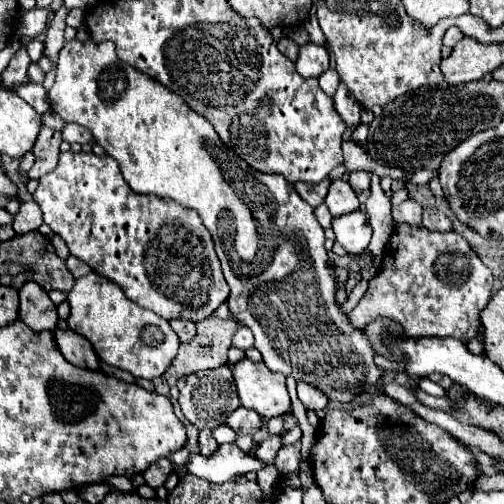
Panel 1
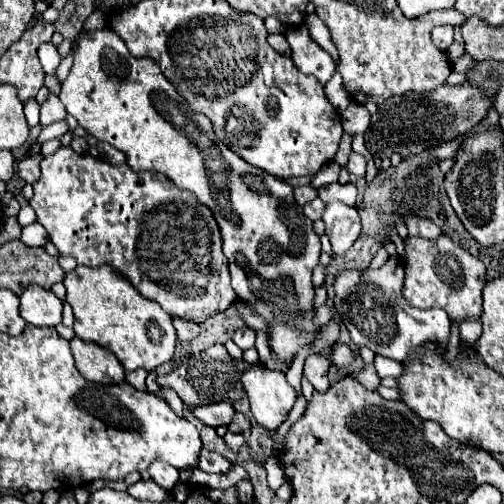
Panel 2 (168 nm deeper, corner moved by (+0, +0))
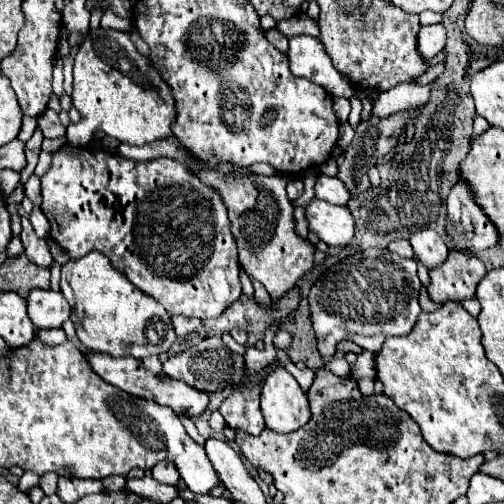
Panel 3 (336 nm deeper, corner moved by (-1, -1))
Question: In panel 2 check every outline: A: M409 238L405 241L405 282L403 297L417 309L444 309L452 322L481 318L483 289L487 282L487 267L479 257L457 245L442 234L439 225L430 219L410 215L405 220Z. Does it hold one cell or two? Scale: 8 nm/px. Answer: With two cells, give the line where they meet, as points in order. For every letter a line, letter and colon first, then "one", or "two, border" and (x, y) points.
A: two, border (443, 234), (433, 240), (409, 236)

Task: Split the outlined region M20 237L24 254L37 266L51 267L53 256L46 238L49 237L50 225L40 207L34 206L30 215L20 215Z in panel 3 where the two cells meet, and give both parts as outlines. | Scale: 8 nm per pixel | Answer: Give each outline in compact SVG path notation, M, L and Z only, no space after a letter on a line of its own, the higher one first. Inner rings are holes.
M34 206L30 215L27 217L29 221L31 221L35 234L37 234L38 238L46 239L49 237L50 225L40 207Z
M24 214L20 215L19 221L21 223L20 237L24 254L28 256L31 262L37 266L51 267L53 263L53 256L46 239L38 238L33 229L31 221Z

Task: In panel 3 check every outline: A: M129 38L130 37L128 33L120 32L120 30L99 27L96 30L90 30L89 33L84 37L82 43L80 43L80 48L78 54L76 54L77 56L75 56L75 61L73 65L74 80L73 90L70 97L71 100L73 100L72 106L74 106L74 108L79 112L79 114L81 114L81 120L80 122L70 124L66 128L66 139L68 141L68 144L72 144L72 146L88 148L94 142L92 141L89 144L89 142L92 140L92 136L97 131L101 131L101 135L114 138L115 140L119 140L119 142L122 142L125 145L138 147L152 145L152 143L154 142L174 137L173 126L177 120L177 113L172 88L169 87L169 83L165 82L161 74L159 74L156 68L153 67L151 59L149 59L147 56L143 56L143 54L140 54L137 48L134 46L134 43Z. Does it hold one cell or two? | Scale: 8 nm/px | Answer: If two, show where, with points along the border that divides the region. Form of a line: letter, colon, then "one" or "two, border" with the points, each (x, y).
A: one

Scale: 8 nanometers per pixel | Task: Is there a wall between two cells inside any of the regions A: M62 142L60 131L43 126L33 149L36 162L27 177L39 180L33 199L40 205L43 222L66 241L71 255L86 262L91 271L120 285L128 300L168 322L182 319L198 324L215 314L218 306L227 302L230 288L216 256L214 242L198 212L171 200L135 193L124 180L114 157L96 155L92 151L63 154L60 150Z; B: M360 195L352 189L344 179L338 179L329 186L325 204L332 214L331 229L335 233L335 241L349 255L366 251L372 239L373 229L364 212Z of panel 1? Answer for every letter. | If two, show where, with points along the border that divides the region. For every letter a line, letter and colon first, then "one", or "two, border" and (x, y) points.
A: two, border (62, 153), (58, 157), (57, 165), (39, 179)
B: two, border (361, 209), (346, 212), (341, 216), (333, 218)

